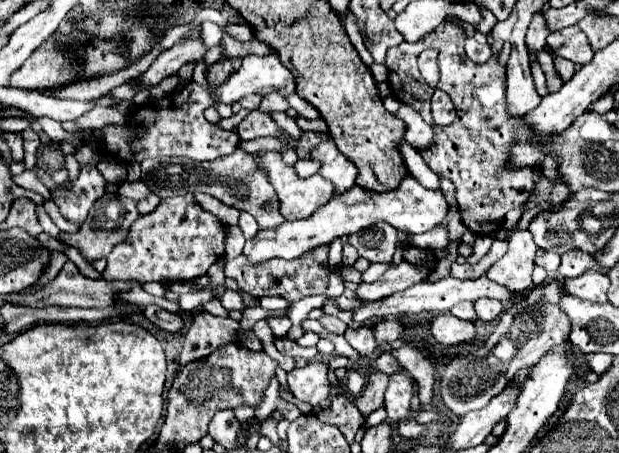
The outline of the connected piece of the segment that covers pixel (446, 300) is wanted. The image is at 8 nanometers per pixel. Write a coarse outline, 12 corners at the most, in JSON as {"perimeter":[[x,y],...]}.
{"perimeter":[[445,277],[421,281],[377,301],[345,289],[329,299],[353,311],[355,323],[375,315],[449,313],[459,301],[519,299],[489,281]]}

